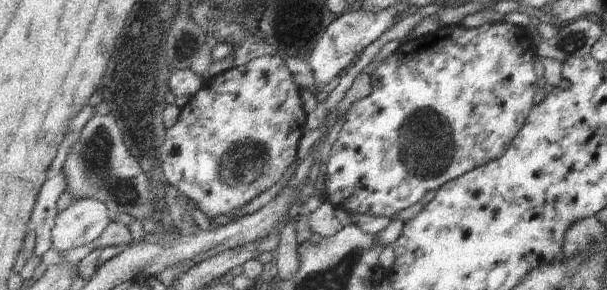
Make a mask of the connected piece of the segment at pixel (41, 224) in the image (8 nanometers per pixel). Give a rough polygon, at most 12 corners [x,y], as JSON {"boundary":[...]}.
{"boundary":[[52,175],[39,192],[31,217],[36,233],[32,255],[53,247],[57,201],[67,175]]}

